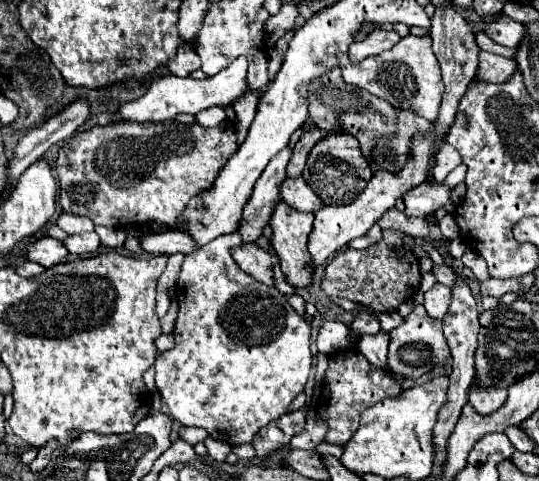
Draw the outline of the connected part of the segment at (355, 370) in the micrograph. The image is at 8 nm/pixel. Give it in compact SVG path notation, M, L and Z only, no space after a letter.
M346 349L330 355L322 395L318 399L318 409L316 409L316 413L328 423L328 435L324 437L324 441L336 443L342 447L356 433L356 427L360 425L360 415L364 413L364 409L376 405L382 399L396 397L402 391L404 387L398 379L386 373L386 369L380 369L368 363L368 359L364 359L364 355L360 355L358 349Z

